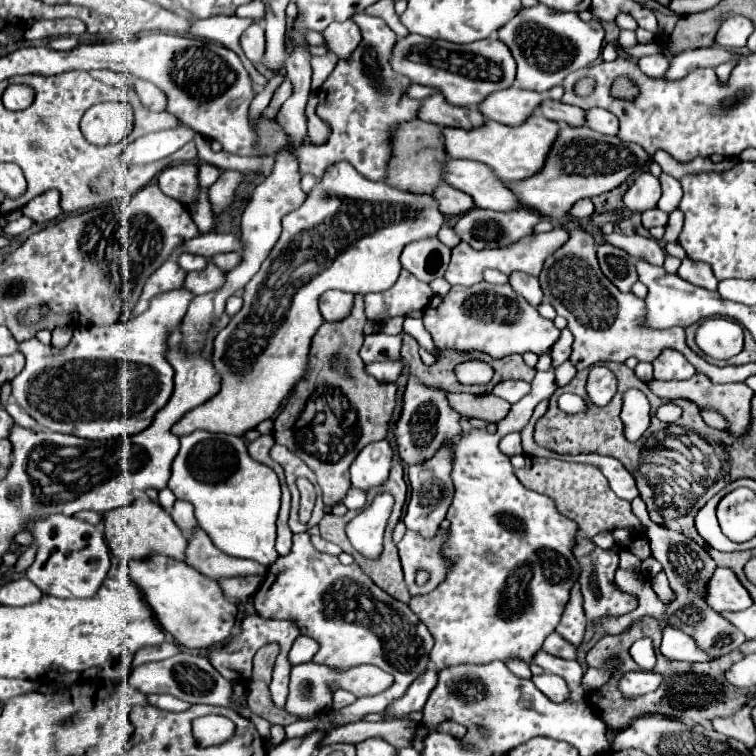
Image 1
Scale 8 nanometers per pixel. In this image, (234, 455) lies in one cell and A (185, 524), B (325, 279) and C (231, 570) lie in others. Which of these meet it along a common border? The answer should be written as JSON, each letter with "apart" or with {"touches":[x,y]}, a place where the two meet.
{"A":{"touches":[193,509]},"B":{"touches":[212,432]},"C":{"touches":[227,553]}}

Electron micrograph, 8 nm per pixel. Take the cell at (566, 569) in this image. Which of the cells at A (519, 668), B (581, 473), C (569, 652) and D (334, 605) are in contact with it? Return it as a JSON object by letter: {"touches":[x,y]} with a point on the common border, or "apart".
{"A":{"touches":[518,659]},"B":{"touches":[549,497]},"C":{"touches":[545,638]},"D":{"touches":[427,629]}}

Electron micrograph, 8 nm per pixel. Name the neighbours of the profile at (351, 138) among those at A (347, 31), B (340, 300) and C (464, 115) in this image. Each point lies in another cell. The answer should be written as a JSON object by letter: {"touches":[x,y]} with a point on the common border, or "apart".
{"A":{"touches":[359,42]},"B":"apart","C":{"touches":[419,110]}}

